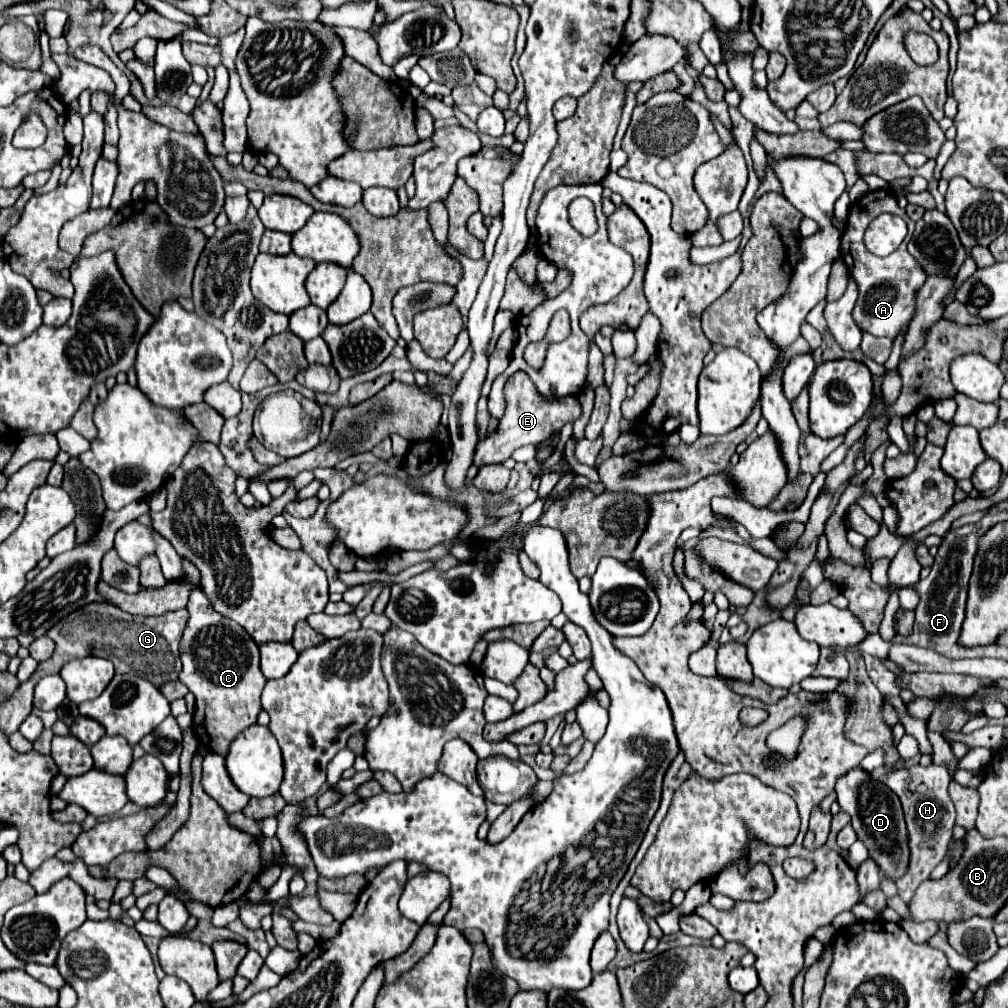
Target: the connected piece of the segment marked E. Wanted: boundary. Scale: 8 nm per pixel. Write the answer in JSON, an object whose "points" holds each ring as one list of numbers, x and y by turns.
{"points":[[516,373,506,383,504,395,506,395,506,403,508,403,506,413,500,419,496,433,488,435,486,439,482,439,476,445,474,459,472,459,472,463,476,467,484,467,484,465,492,465,492,463,504,463,516,449,520,449,524,445,542,443,554,431,560,431,566,423,574,423,582,415,582,407,580,407,580,401,576,397,564,397,564,399,556,399,556,401,546,401,544,397,538,395,534,383,524,373]]}

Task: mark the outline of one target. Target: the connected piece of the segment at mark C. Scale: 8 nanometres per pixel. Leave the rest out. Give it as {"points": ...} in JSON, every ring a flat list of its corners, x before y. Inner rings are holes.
{"points":[[194,587,188,601,188,625,180,643,182,673,178,679,194,693,196,711,192,719,192,729,200,743,210,745,208,751,218,755,228,753,230,741,246,727,256,723,262,711,260,693,266,679,260,671,260,651,252,637,224,615,216,613,200,587]]}

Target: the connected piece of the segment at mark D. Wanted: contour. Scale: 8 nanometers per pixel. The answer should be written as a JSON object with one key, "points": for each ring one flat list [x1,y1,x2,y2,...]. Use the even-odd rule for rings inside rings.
{"points":[[852,769,844,777,840,777,836,783,836,795,840,809,852,817,852,827,858,839,866,845,870,859,876,861,884,877,886,879,902,877,902,873,906,873,908,869,910,849,908,849,908,829,900,807,900,799,886,785,880,785,862,769],[860,791,862,791,862,807,860,807]]}

